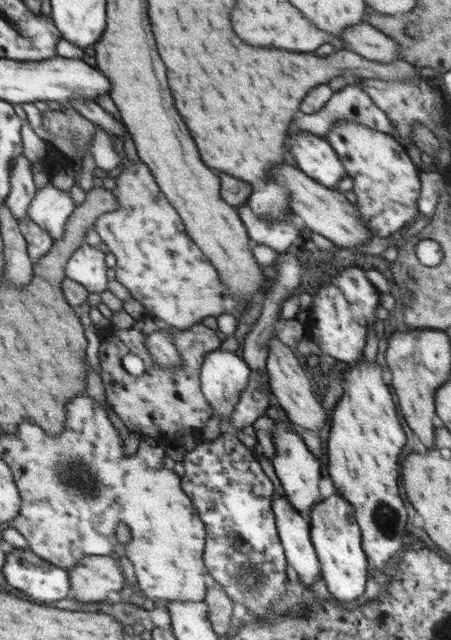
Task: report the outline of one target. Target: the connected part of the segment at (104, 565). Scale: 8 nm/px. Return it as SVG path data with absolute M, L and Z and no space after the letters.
M85 556L69 569L72 590L79 603L103 601L109 591L123 587L123 575L109 556Z

